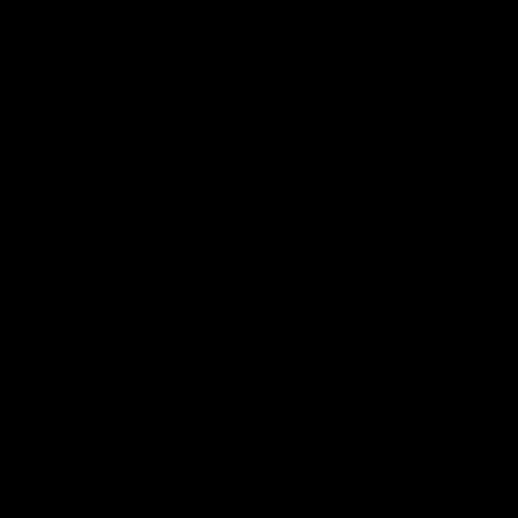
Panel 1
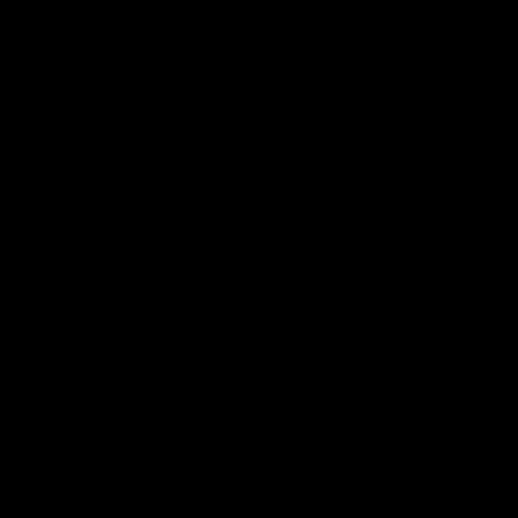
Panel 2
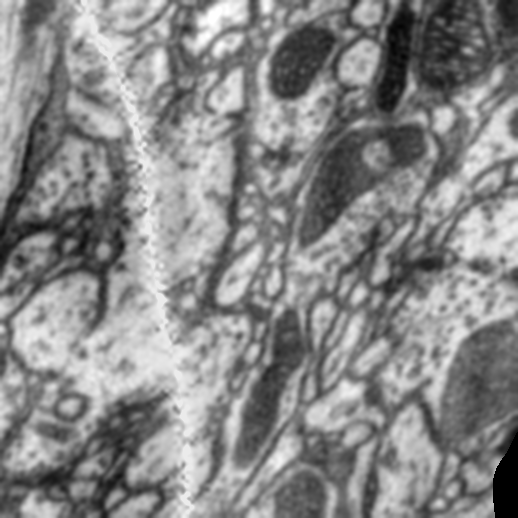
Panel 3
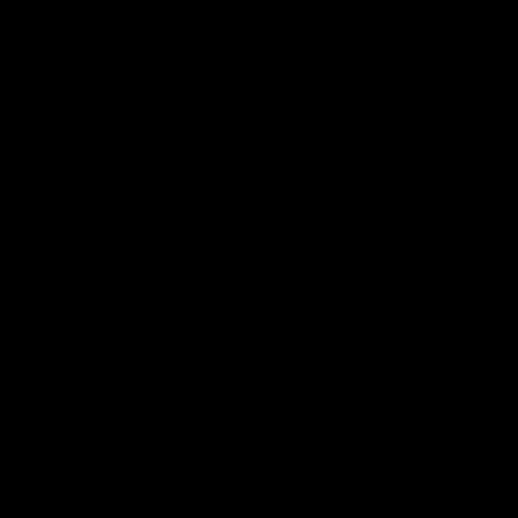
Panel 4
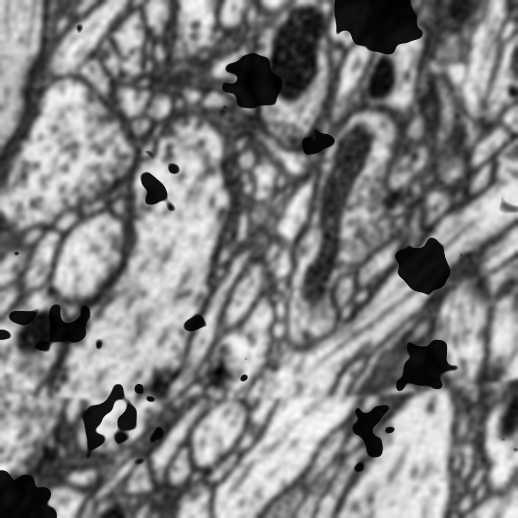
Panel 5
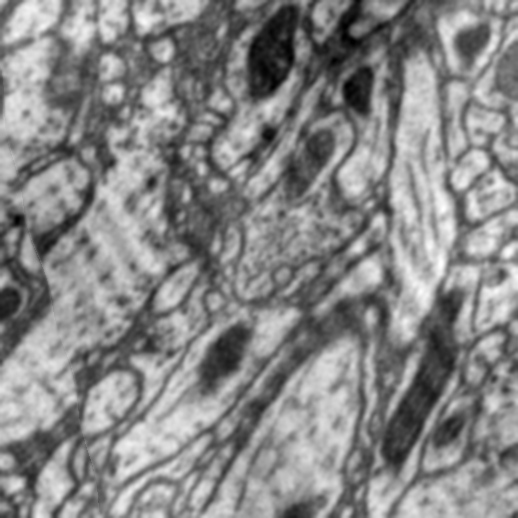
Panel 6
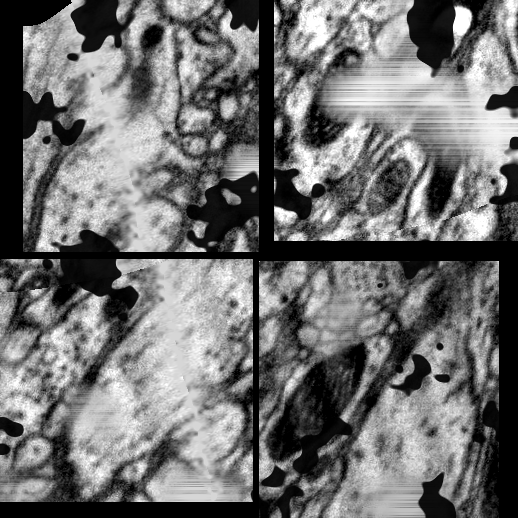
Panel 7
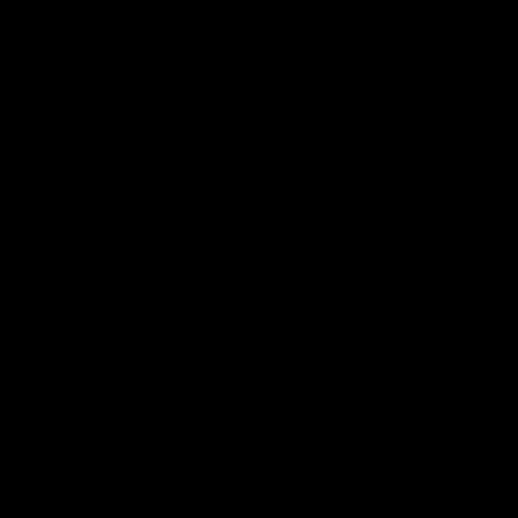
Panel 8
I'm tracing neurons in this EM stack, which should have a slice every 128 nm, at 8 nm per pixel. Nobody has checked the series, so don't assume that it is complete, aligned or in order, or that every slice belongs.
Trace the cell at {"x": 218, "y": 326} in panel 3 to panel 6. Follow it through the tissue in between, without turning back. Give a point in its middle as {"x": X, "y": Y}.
{"x": 173, "y": 332}

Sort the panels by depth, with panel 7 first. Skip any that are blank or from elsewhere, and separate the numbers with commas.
7, 6, 5, 3

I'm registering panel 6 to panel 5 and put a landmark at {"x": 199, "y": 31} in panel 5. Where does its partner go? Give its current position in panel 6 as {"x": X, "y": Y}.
{"x": 186, "y": 0}

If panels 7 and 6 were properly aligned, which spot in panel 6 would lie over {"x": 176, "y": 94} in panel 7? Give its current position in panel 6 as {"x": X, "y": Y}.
{"x": 97, "y": 49}

